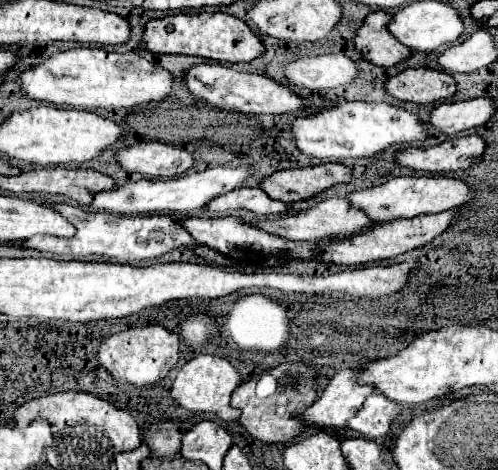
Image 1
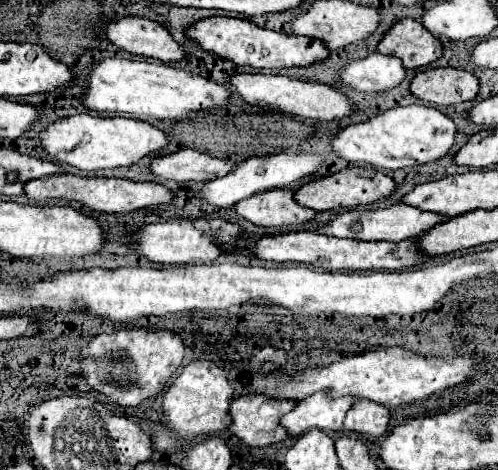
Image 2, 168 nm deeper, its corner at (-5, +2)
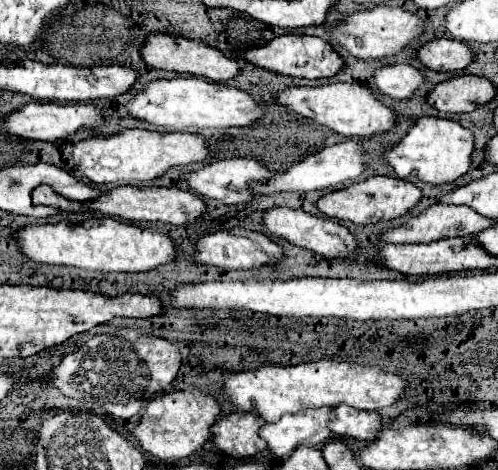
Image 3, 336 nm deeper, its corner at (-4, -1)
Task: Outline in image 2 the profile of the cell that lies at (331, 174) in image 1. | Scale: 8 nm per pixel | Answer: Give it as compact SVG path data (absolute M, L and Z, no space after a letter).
M347 168L329 178L317 178L317 180L307 182L299 192L295 192L295 200L301 206L313 208L317 212L325 212L325 210L337 210L337 208L371 206L371 204L377 204L379 200L391 196L395 190L397 190L395 180L375 168Z

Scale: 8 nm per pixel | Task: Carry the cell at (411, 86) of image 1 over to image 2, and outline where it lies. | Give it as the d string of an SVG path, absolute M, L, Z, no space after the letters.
M431 68L417 74L411 82L411 94L423 102L459 104L473 100L479 92L479 78L465 70Z

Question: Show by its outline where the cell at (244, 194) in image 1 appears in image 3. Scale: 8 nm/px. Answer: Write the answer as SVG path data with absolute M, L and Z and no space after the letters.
M270 207L262 213L262 223L270 235L286 239L294 245L312 249L328 259L330 257L348 259L348 257L354 257L356 253L356 239L350 235L350 231L344 225L340 225L336 219L330 219L330 217L316 217L302 209L290 209L290 207Z

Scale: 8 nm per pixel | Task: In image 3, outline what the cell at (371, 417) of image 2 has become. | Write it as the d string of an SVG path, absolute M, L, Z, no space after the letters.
M338 405L330 419L330 429L338 437L372 441L382 431L382 419L376 411L358 411L350 405Z

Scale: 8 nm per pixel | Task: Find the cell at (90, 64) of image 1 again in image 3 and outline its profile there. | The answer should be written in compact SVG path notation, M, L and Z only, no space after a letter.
M198 77L154 79L146 85L146 89L138 91L132 97L128 111L136 119L144 119L148 123L174 131L190 131L192 127L194 131L206 127L246 127L262 117L260 107L252 101L248 93L232 85L214 83Z

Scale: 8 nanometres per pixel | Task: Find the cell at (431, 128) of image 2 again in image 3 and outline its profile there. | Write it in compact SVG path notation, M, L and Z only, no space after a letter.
M420 117L398 143L384 149L382 159L400 179L416 177L426 183L450 183L468 171L472 149L474 135L460 123L442 117Z

